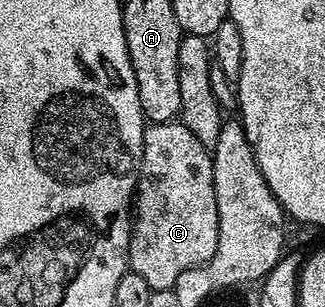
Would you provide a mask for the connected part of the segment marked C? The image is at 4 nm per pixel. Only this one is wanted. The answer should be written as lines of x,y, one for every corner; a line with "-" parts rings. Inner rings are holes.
180,121
150,123
142,132
142,167
132,200
129,270
140,273
151,291
173,289
180,273
201,267
218,248
218,210
214,188
214,160
211,152

